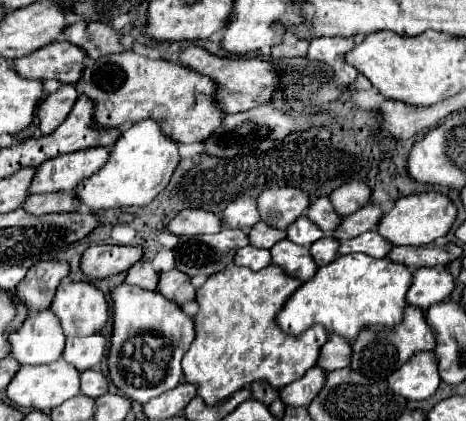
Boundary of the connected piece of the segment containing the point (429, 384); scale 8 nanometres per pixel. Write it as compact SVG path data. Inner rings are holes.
M433 352L415 354L387 378L387 384L395 394L415 402L433 396L439 382L441 378L437 374L437 360Z

